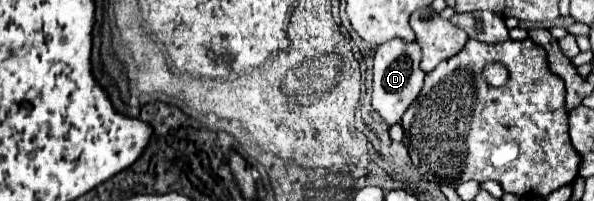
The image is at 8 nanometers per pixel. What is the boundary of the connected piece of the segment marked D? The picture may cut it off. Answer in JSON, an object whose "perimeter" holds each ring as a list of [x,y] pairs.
{"perimeter":[[[390,40],[376,48],[374,52],[374,78],[372,78],[372,110],[384,120],[386,126],[398,124],[408,110],[408,106],[416,100],[418,92],[424,84],[424,72],[420,70],[418,44],[402,44],[402,40]]]}

